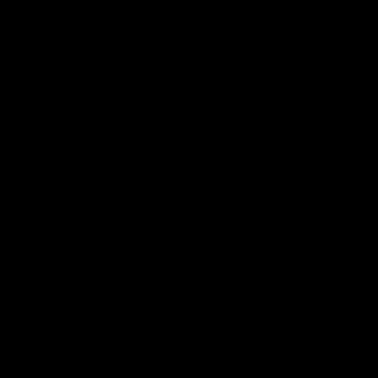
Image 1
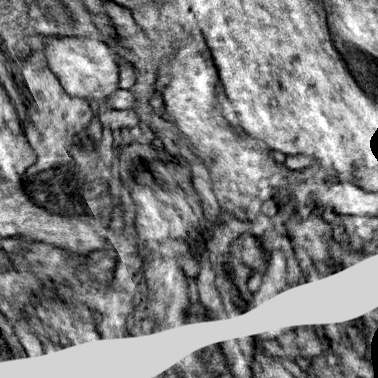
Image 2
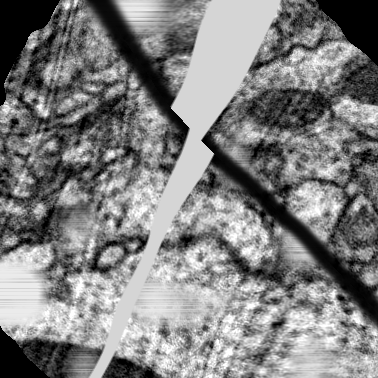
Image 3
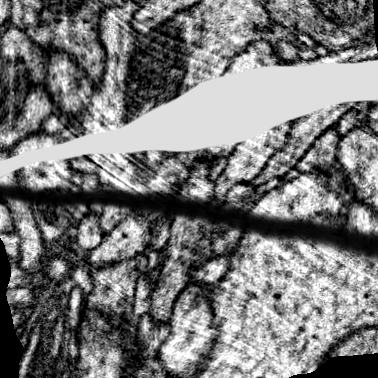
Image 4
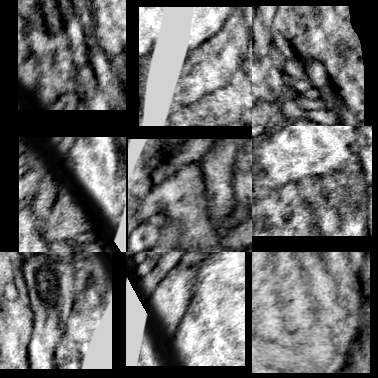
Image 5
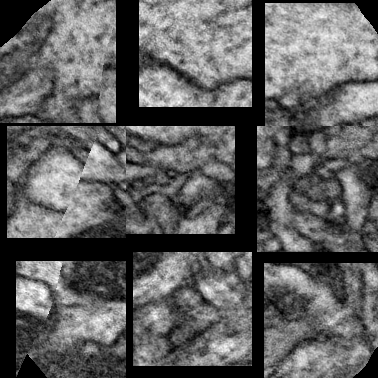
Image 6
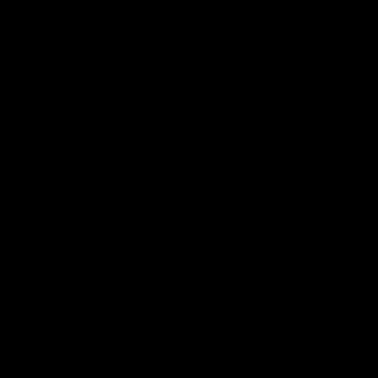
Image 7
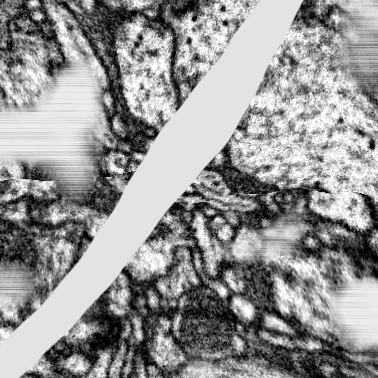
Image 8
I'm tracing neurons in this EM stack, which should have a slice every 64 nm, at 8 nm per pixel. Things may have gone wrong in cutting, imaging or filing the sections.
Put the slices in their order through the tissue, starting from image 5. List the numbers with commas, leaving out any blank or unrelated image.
5, 8, 4, 6, 2, 3

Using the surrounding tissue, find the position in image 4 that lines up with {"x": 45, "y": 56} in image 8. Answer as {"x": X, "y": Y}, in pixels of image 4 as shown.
{"x": 271, "y": 48}

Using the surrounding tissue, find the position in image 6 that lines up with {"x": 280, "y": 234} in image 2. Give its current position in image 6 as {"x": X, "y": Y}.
{"x": 331, "y": 160}

